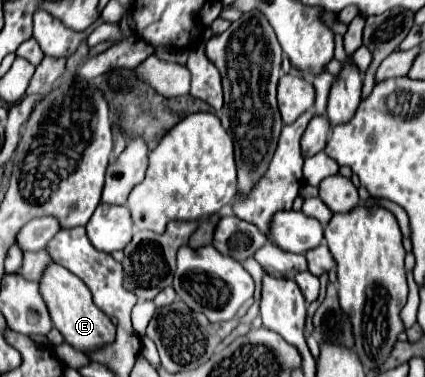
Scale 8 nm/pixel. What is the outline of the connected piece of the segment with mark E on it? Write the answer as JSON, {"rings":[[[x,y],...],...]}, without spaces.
{"rings":[[[58,264],[48,266],[48,270],[44,272],[44,276],[40,280],[40,294],[50,310],[50,318],[54,322],[54,326],[62,332],[64,340],[70,346],[74,346],[76,350],[90,354],[92,350],[98,350],[100,346],[108,346],[108,342],[112,342],[112,338],[116,338],[116,326],[102,310],[98,310],[94,306],[88,286],[78,276],[68,272],[66,268],[62,268]]]}

